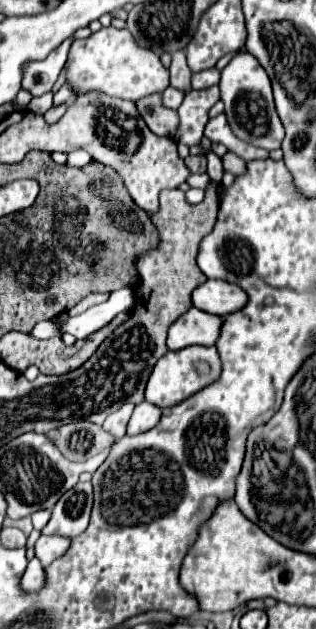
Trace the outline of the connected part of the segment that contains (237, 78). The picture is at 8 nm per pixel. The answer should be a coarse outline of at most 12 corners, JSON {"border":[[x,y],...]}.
{"border":[[251,53],[221,71],[225,117],[241,141],[281,147],[271,81]]}

